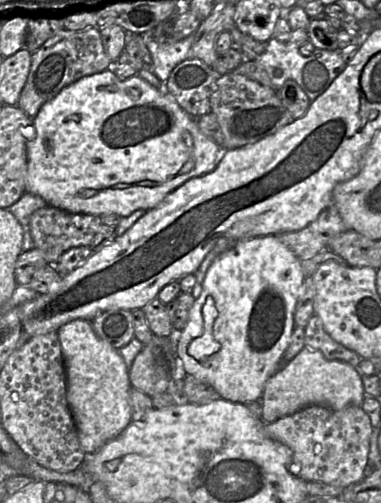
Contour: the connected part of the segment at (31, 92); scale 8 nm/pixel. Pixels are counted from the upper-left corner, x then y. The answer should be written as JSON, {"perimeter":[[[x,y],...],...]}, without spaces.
{"perimeter":[[[96,27],[83,31],[63,29],[33,52],[30,71],[17,106],[28,116],[34,118],[41,106],[53,99],[64,87],[83,77],[107,70],[111,60],[104,50],[99,31]]]}

